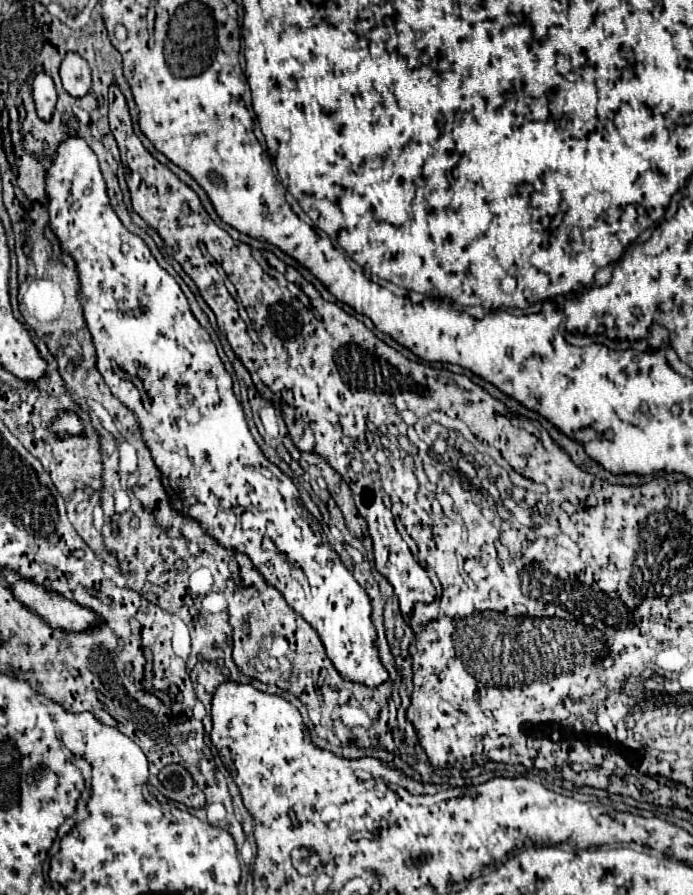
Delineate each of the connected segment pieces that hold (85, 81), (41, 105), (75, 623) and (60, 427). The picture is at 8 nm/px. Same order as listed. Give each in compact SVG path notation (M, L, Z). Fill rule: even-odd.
M67 53L59 73L69 95L83 97L91 89L91 69L79 53Z
M37 73L35 81L33 81L33 99L39 111L41 119L51 119L51 113L55 109L55 101L57 101L57 91L55 91L55 83L47 73Z
M7 571L5 577L7 583L11 583L15 597L53 627L65 631L85 631L87 627L99 623L99 617L91 609L63 599L63 595L55 595L55 591L47 591L29 579L19 579L19 575L11 575L11 571Z
M65 411L53 423L53 431L57 435L79 435L79 433L83 433L83 423L81 423L81 419L75 413Z

